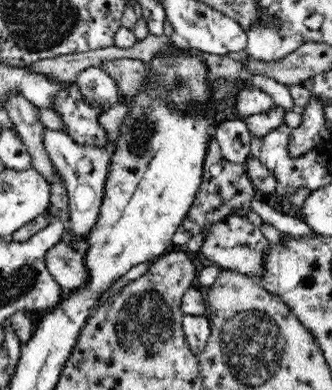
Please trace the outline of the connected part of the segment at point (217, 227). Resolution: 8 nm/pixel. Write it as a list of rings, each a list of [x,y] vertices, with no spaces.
[[[233,212],[208,224],[200,251],[207,260],[215,262],[222,269],[257,276],[262,273],[262,258],[267,245],[268,241],[258,226],[249,222],[247,217]]]

